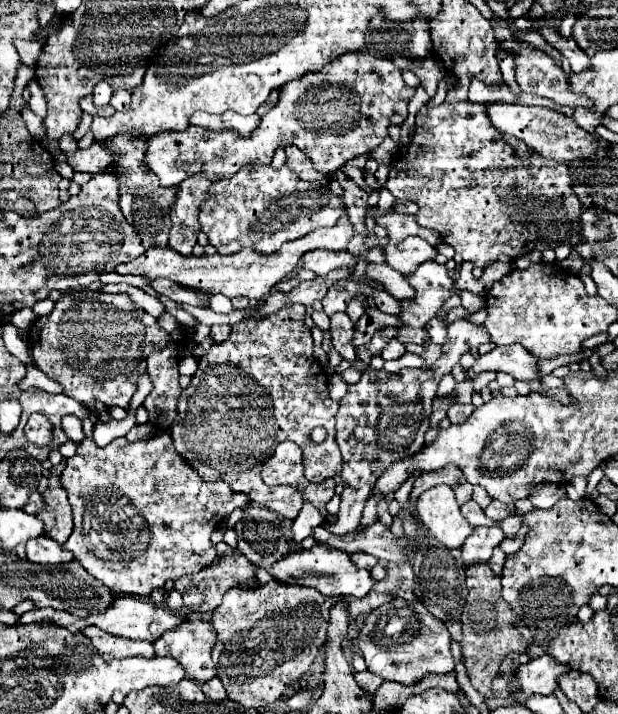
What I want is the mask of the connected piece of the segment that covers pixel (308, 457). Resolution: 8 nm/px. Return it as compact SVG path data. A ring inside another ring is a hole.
M296 303L296 305L288 305L288 307L280 309L278 313L272 313L266 319L260 319L260 321L240 321L238 325L234 325L228 341L212 345L210 351L202 359L198 359L198 371L192 375L192 381L186 387L186 417L178 417L176 423L174 423L174 447L176 447L176 451L192 465L194 471L198 471L198 475L204 481L224 481L224 483L228 483L232 487L232 491L248 495L254 503L258 503L262 507L268 507L270 511L276 511L276 513L280 513L286 519L296 519L296 515L300 513L300 509L302 509L302 497L300 497L300 493L294 489L293 485L271 487L270 485L266 485L262 481L262 477L260 477L264 461L274 453L274 449L276 449L278 443L282 443L282 441L294 441L302 449L302 455L304 455L304 475L306 475L308 481L322 483L324 479L330 479L330 477L334 477L336 473L342 471L342 457L340 457L340 451L338 451L338 445L336 445L336 429L334 429L334 417L336 417L336 411L338 411L338 403L330 399L330 395L328 395L328 375L324 373L324 369L314 359L312 331L306 327L304 315L306 315L306 307L300 305L300 303ZM314 427L324 427L326 429L328 437L326 437L324 443L314 443L312 441L310 433L312 433Z

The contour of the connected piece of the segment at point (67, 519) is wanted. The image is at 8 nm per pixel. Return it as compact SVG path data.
M56 475L50 477L50 491L46 491L42 497L46 507L38 513L38 517L44 523L46 535L58 543L66 543L72 533L72 509Z

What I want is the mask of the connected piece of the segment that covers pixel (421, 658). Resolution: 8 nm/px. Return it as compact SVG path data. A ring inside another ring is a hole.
M392 599L368 613L356 637L356 645L366 659L368 671L386 679L412 685L426 673L454 671L450 653L450 633L446 625L428 613L422 603L408 603L406 599Z

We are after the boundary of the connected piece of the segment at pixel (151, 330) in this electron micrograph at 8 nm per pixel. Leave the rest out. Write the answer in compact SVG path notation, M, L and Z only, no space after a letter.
M66 291L54 311L34 321L28 333L34 365L64 387L64 393L80 403L100 401L106 407L128 407L138 377L146 373L146 359L168 343L156 317L138 309L124 293Z

